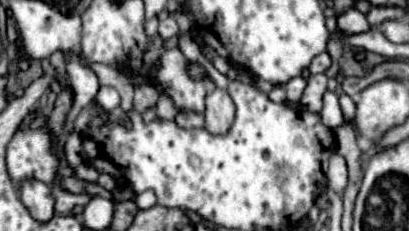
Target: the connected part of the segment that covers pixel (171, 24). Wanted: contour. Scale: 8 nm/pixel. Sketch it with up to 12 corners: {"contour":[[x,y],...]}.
{"contour":[[166,17],[158,25],[158,37],[170,39],[178,33],[174,17]]}

